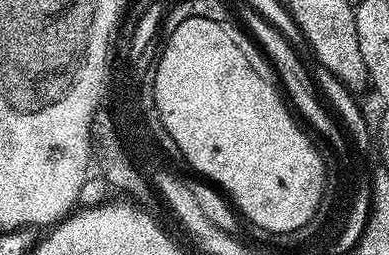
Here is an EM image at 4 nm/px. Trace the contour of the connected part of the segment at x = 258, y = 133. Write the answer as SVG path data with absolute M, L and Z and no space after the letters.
M189 18L185 23L180 23L175 30L175 35L161 49L163 59L160 60L157 90L163 99L165 121L171 123L171 135L178 143L184 164L194 174L200 175L206 182L216 186L232 202L240 216L242 213L251 224L258 225L265 233L295 231L299 227L303 227L303 223L307 223L307 219L311 219L311 215L315 215L315 207L319 207L327 178L327 171L325 171L327 162L323 160L312 140L305 141L304 131L297 126L298 118L296 116L289 117L288 111L281 109L282 94L280 92L278 92L279 94L273 93L272 87L265 85L264 79L257 77L256 71L249 69L247 62L241 61L240 47L233 45L231 38L225 37L223 29L217 23L206 21L203 18Z

